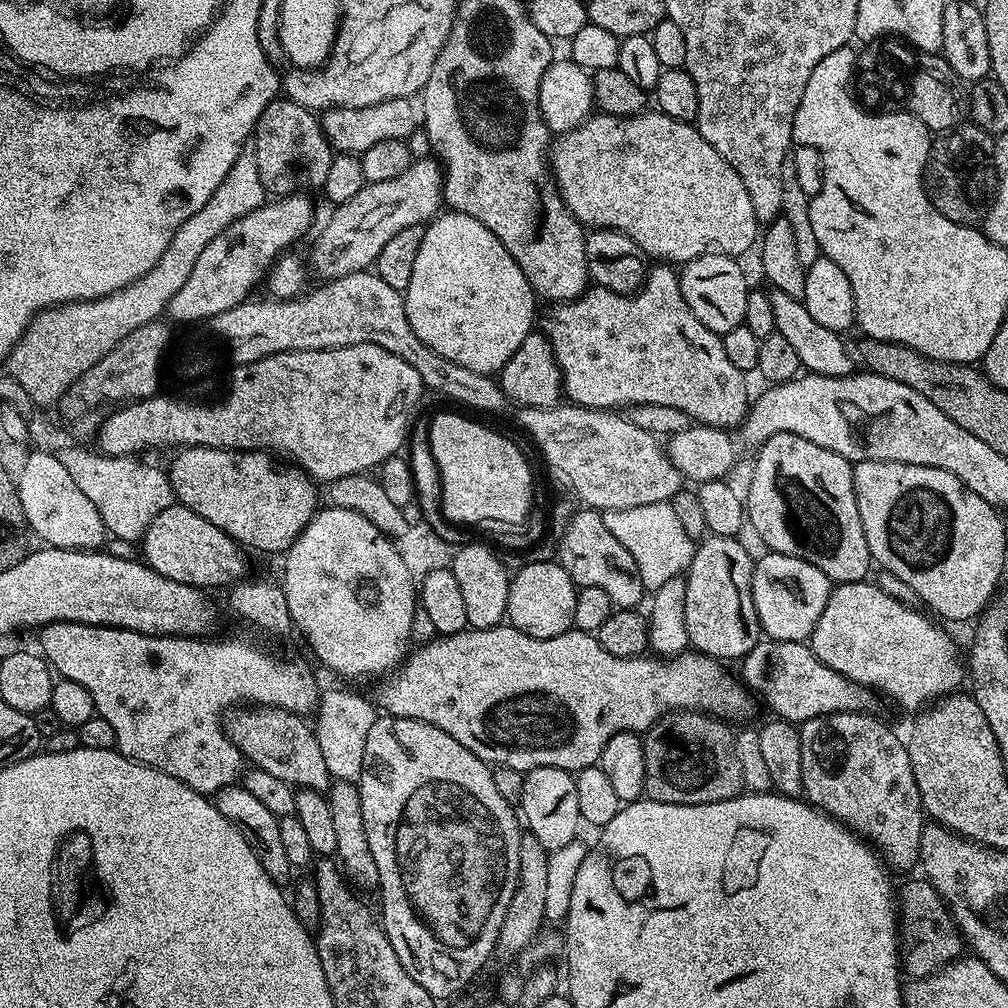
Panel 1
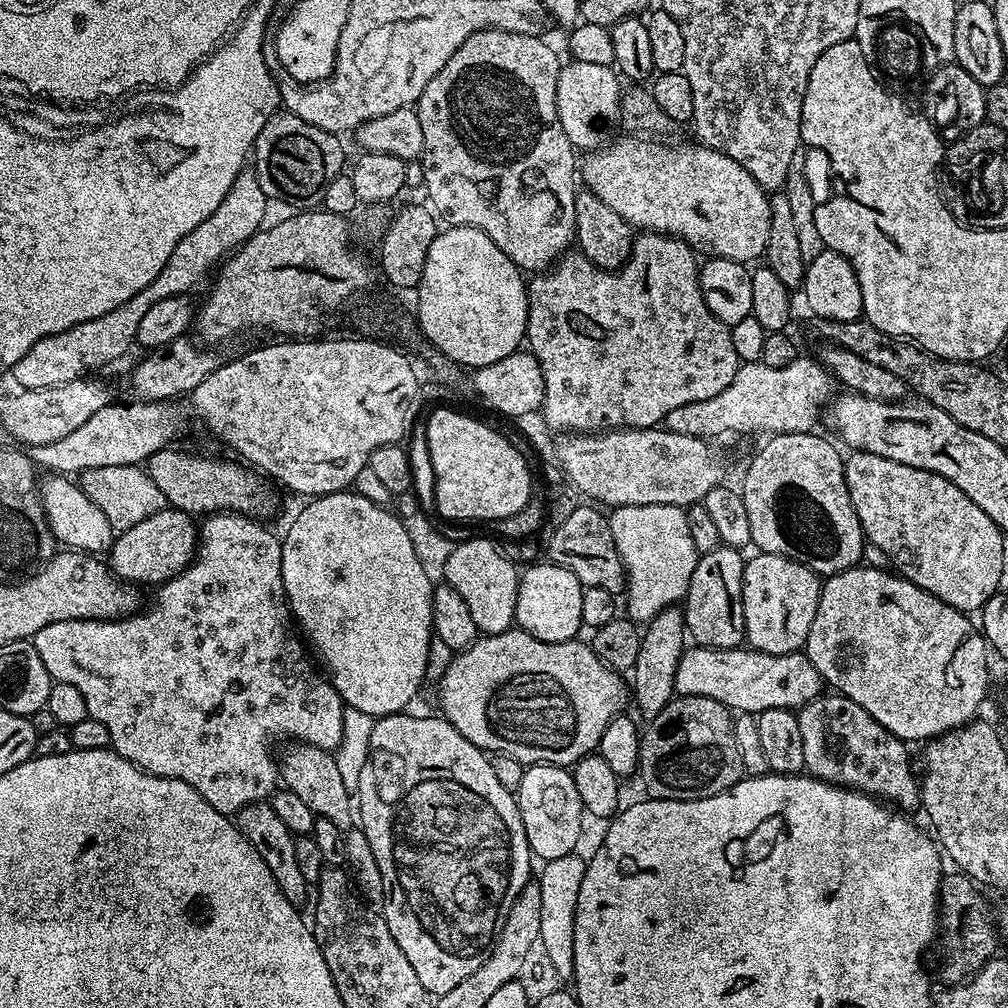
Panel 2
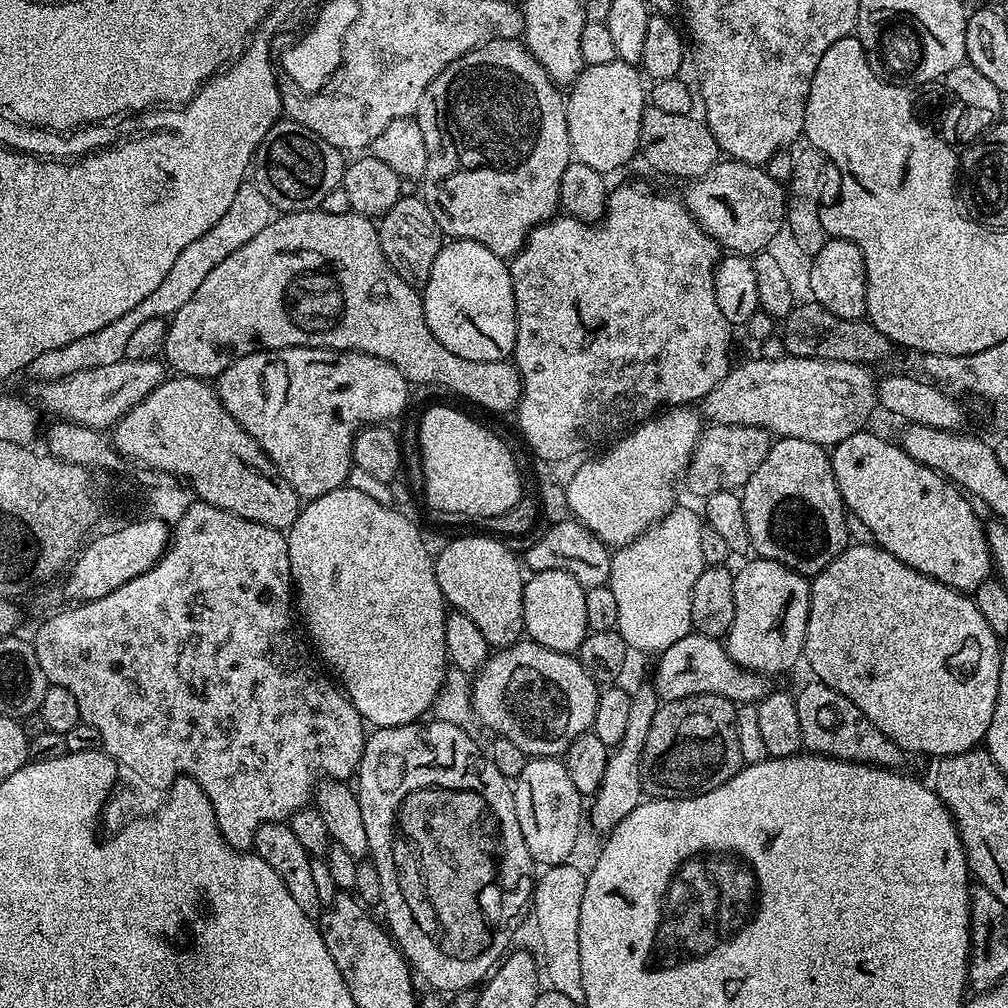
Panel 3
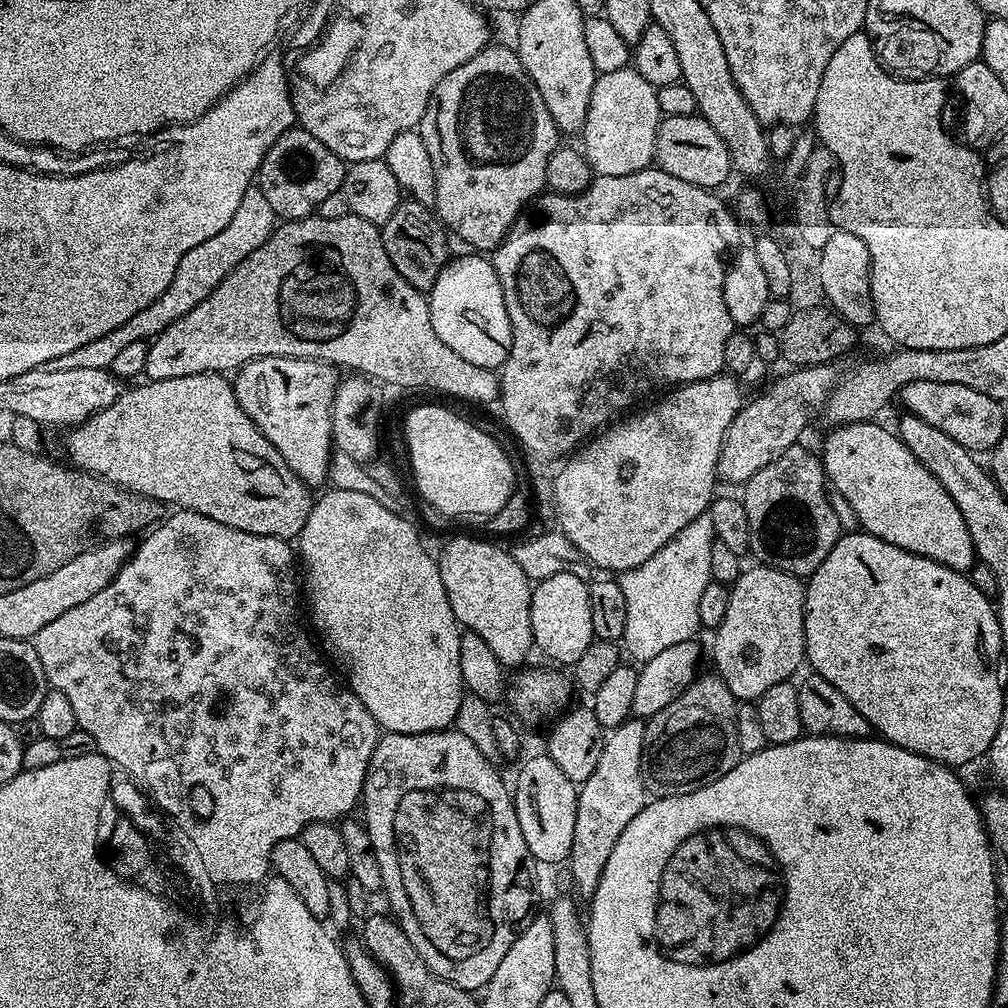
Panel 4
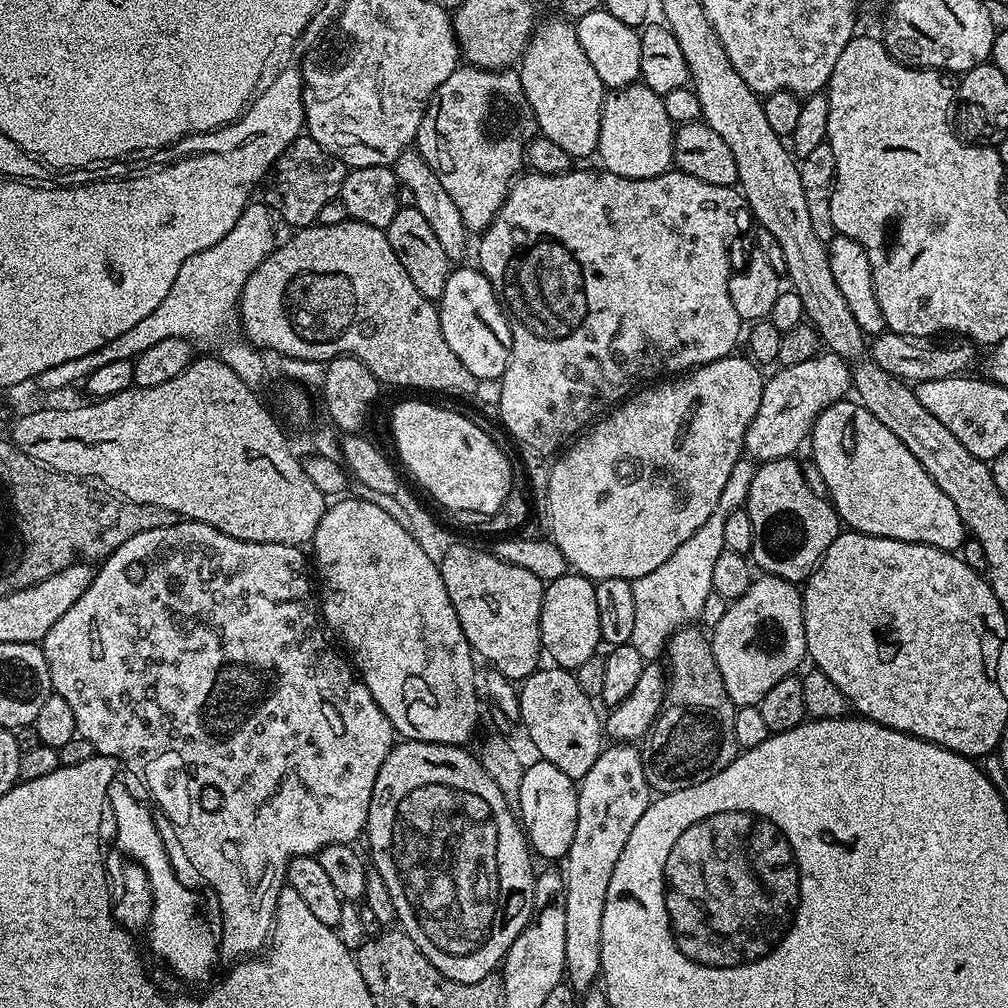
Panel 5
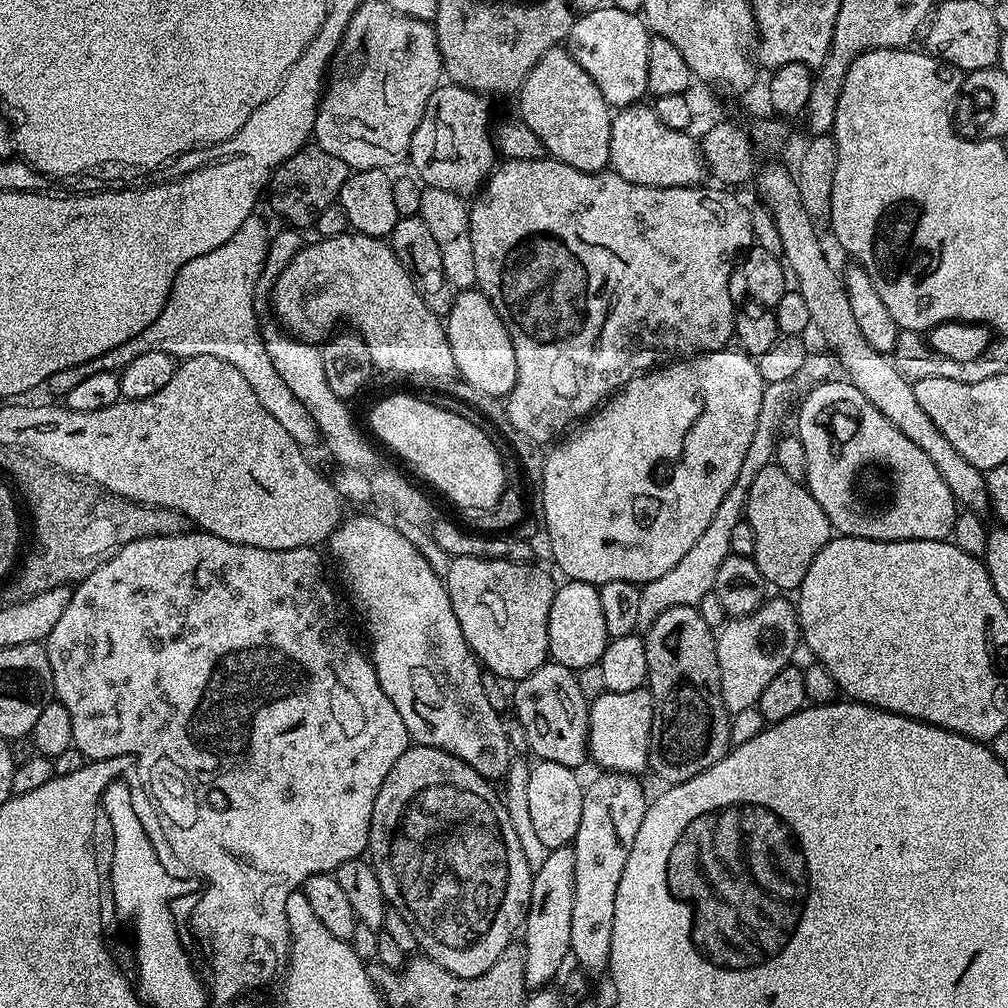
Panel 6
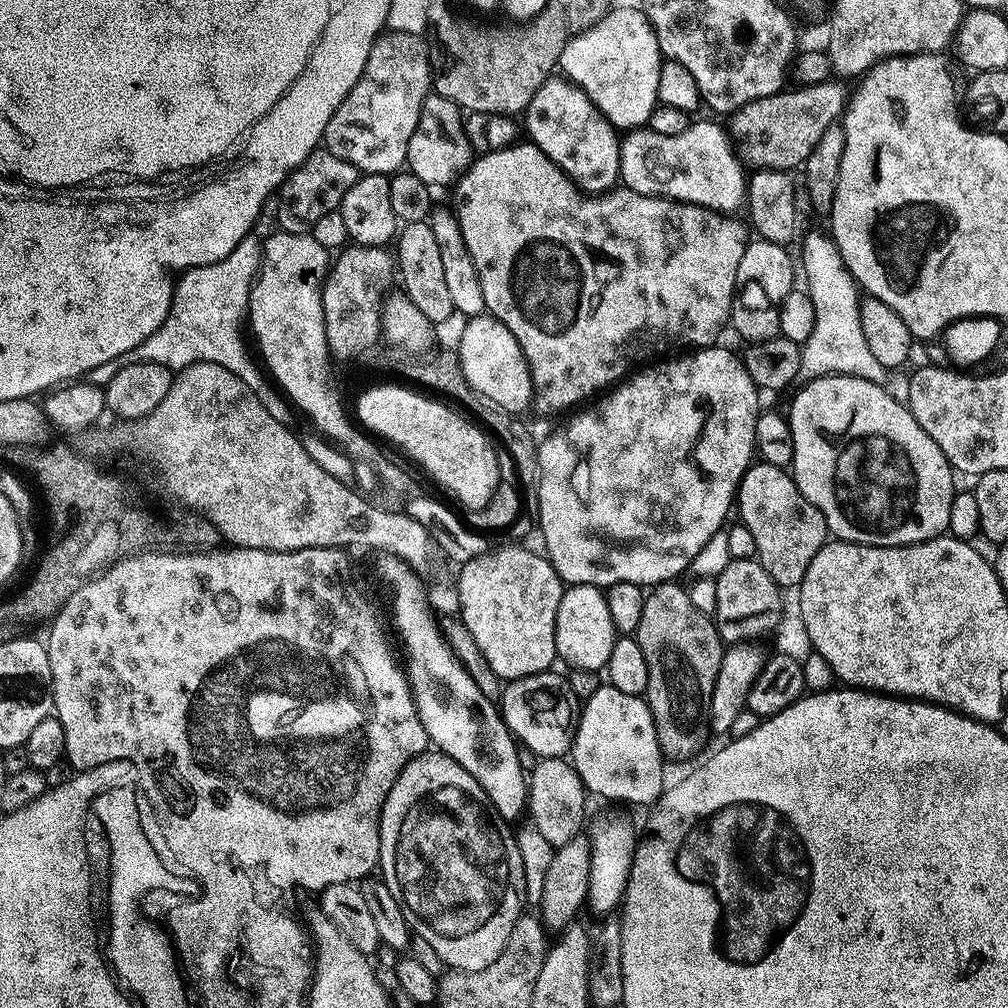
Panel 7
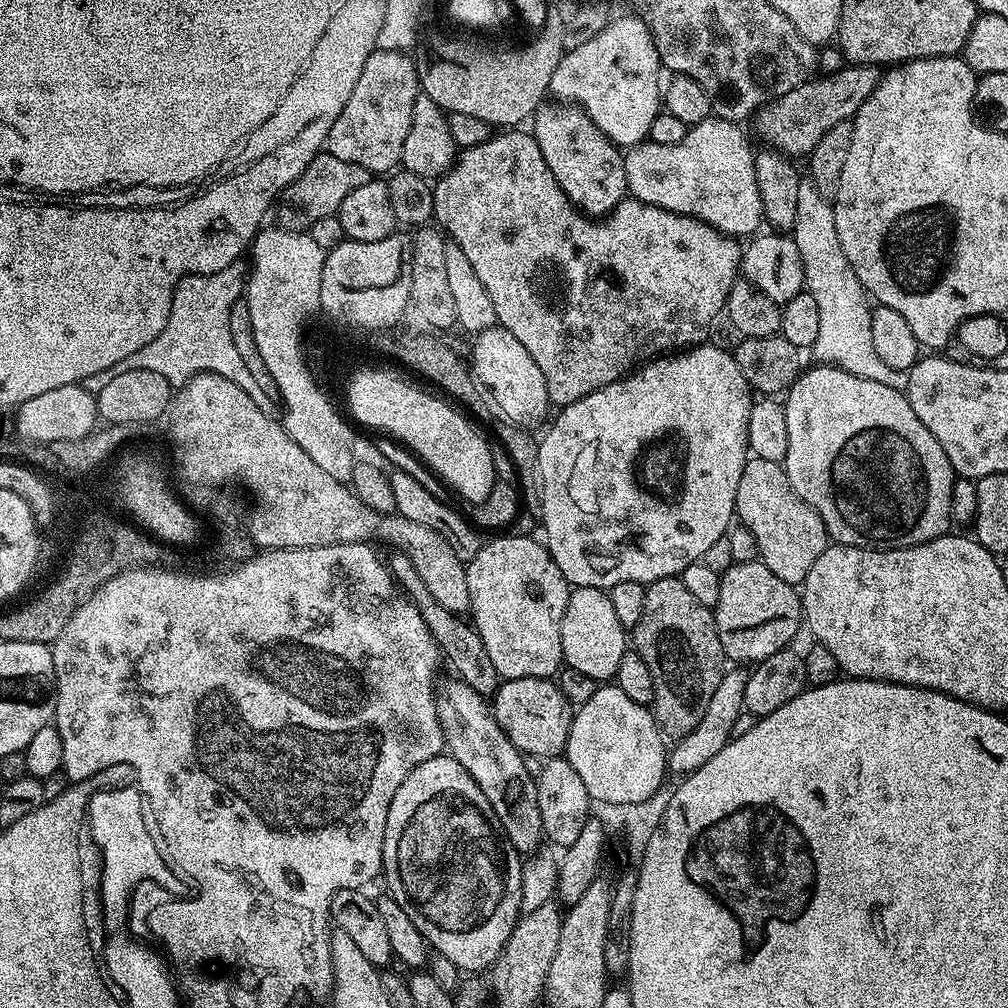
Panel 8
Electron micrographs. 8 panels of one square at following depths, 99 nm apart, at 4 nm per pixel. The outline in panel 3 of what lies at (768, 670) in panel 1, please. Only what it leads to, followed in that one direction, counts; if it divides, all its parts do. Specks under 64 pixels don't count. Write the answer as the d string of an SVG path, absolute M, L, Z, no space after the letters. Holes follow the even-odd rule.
M695 630L686 638L674 642L674 646L659 653L657 660L660 661L656 664L656 673L650 677L650 683L656 689L657 696L664 702L714 694L739 706L756 704L766 695L765 677L759 672L748 672L742 666L738 666L732 661L727 647L719 639L703 636Z

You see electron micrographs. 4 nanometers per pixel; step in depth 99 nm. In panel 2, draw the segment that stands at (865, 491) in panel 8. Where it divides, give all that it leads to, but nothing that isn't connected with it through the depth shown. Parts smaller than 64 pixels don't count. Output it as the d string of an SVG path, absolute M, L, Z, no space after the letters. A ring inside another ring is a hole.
M853 451L851 455L844 462L846 486L867 543L884 550L891 567L905 580L914 582L914 586L934 594L934 598L954 606L959 612L979 613L981 606L1002 588L1005 533L994 526L983 510L978 510L978 506L954 486L954 482L878 454Z

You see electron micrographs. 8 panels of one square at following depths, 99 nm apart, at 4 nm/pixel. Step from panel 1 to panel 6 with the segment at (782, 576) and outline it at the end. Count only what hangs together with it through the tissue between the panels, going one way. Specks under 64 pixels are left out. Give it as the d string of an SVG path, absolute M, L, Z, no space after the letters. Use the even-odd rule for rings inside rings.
M771 600L761 604L758 611L748 616L729 619L716 637L716 653L720 667L720 693L724 707L729 713L735 714L747 708L757 707L762 690L766 690L767 684L773 680L774 674L778 674L778 670L789 667L791 660L788 659L796 652L796 640L798 644L797 609L793 605L791 608L784 600Z

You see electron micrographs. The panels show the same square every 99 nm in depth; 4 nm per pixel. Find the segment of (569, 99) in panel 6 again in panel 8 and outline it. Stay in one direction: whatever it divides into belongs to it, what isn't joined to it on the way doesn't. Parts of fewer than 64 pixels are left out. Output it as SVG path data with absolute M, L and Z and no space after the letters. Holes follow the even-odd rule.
M572 111L576 112L568 112L565 116L537 115L534 135L542 150L542 158L546 158L546 166L550 166L558 186L562 186L562 190L568 195L568 201L589 217L604 218L611 214L629 195L624 156L621 149L598 130L598 126L590 117L585 116L583 111Z

